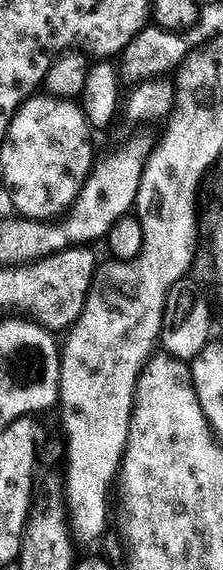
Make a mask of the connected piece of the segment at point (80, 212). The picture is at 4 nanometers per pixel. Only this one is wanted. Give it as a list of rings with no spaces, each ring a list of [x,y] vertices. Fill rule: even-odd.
[[[137,140],[116,155],[100,157],[92,167],[91,176],[72,208],[71,215],[64,219],[64,226],[61,222],[43,222],[43,232],[47,232],[47,236],[43,236],[43,244],[47,244],[47,248],[58,255],[70,246],[85,246],[89,242],[106,239],[117,221],[134,209],[148,152],[149,146]],[[115,172],[119,172],[119,180],[115,180]]]

